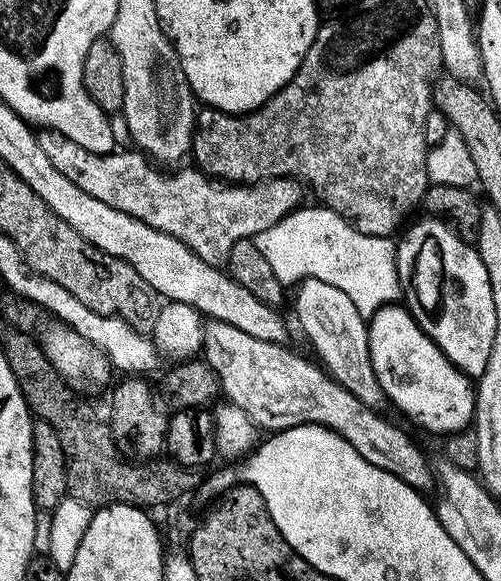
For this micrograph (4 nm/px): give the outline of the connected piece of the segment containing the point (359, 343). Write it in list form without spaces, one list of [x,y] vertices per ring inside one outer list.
[[[305,279],[294,291],[295,315],[299,318],[299,327],[307,334],[308,341],[315,346],[315,351],[319,354],[318,362],[327,374],[336,379],[346,391],[353,393],[353,397],[357,397],[357,401],[365,406],[382,408],[385,396],[377,381],[377,373],[373,373],[369,357],[369,323],[357,309],[357,305],[353,305],[351,298],[341,293],[337,285],[329,285],[325,281]]]

